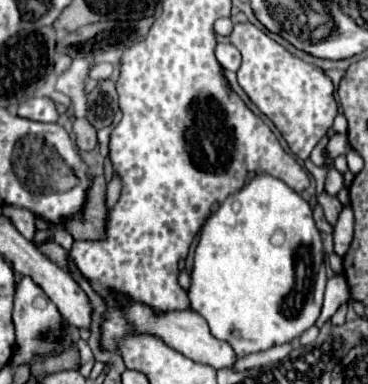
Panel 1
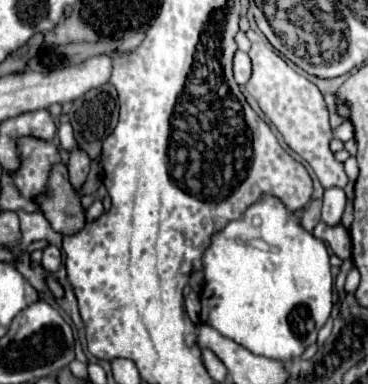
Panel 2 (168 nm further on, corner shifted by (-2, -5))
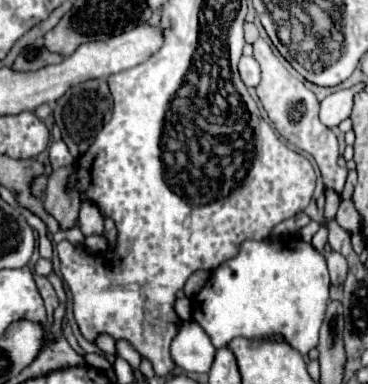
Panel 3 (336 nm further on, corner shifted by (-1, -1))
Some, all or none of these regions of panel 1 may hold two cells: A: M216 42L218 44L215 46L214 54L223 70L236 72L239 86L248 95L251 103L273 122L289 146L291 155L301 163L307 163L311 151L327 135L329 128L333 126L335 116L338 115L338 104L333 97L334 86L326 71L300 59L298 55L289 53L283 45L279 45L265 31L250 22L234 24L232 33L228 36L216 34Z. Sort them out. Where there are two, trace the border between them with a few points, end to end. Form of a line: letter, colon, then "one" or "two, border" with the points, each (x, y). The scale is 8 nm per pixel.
A: two, border (218, 43), (228, 42), (240, 52), (241, 60), (236, 72)

